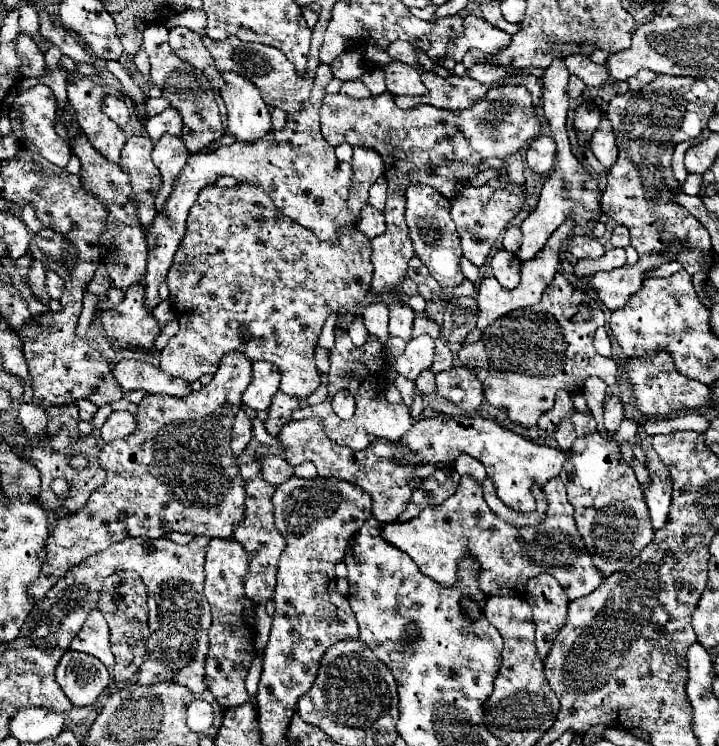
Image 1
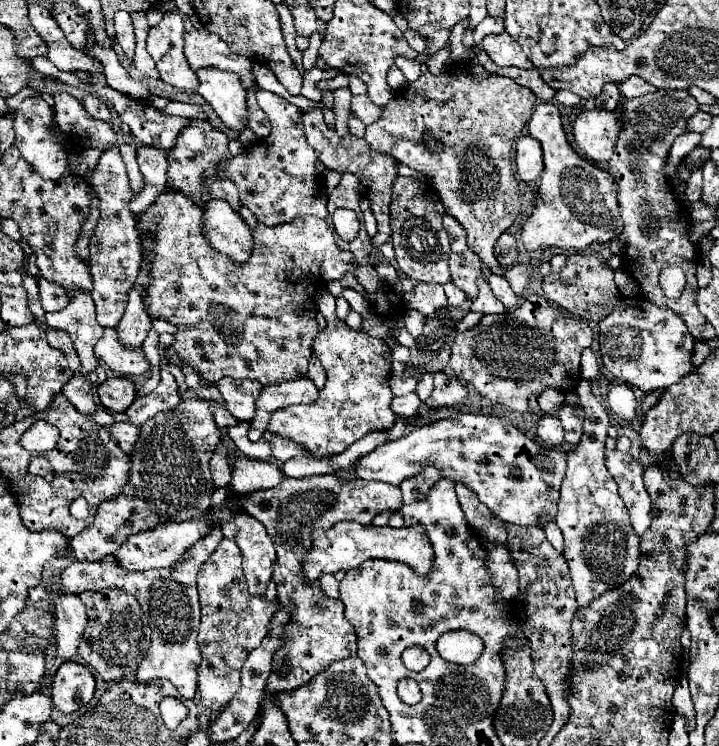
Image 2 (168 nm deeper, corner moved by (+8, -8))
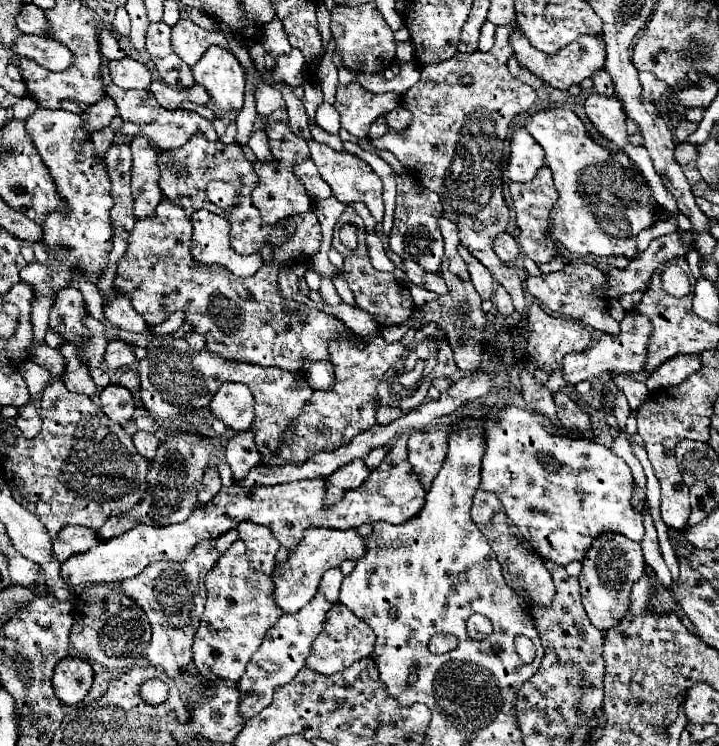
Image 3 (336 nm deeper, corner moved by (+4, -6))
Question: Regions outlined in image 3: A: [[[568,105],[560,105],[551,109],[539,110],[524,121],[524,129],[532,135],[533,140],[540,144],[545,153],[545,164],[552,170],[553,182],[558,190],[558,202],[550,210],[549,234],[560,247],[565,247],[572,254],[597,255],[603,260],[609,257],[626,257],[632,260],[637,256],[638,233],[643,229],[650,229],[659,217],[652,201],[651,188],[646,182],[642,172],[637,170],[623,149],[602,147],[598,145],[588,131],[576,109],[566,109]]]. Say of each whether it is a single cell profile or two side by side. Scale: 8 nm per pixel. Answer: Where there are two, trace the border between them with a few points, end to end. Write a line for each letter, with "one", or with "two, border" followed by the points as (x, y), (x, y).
A: one

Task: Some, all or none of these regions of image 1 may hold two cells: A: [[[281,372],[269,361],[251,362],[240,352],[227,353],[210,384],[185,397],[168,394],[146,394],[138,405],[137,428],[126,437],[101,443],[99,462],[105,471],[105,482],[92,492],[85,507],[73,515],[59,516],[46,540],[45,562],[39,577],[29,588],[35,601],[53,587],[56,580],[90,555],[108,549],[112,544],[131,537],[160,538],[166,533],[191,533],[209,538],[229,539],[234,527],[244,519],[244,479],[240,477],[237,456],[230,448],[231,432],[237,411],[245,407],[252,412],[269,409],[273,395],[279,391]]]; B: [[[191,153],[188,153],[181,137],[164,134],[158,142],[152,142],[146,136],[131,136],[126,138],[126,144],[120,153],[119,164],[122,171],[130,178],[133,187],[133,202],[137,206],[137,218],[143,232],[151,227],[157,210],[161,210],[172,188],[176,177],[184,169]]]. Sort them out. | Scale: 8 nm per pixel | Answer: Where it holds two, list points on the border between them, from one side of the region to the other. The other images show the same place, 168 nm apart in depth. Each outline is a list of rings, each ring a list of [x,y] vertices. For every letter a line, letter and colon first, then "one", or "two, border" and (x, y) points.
A: two, border (252, 362), (251, 379), (241, 395), (241, 402), (244, 406)
B: two, border (154, 143), (151, 161), (161, 177), (160, 186), (153, 199), (156, 210)

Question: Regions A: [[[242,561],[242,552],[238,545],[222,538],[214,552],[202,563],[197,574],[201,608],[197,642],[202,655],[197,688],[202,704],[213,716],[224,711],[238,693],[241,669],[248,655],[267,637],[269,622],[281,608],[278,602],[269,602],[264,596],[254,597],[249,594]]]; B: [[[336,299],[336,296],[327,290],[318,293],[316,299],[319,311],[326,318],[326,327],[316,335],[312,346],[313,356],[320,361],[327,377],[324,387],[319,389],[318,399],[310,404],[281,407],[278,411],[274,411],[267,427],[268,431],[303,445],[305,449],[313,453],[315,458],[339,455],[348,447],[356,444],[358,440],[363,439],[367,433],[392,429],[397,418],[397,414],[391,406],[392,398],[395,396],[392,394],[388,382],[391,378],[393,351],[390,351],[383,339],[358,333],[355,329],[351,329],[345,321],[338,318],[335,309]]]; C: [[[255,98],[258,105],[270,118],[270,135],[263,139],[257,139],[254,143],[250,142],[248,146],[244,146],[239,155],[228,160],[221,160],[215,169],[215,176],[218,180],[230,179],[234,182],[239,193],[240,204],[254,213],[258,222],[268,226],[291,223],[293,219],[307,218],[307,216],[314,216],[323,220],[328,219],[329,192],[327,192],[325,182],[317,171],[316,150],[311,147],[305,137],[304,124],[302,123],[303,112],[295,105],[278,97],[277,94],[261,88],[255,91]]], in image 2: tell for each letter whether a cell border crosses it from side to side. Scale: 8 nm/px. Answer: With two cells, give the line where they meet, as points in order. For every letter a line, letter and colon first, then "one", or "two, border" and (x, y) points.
A: one
B: one
C: one

